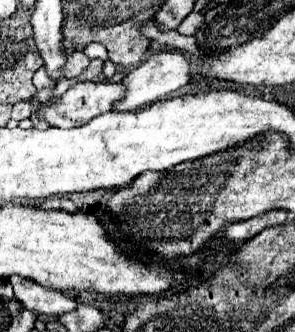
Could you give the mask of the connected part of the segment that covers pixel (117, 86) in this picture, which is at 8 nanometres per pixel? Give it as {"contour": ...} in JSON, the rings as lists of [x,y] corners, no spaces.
{"contour":[[[77,82],[57,100],[57,104],[39,108],[37,114],[41,114],[51,126],[73,128],[87,124],[103,112],[111,112],[115,100],[121,98],[121,82]]]}

